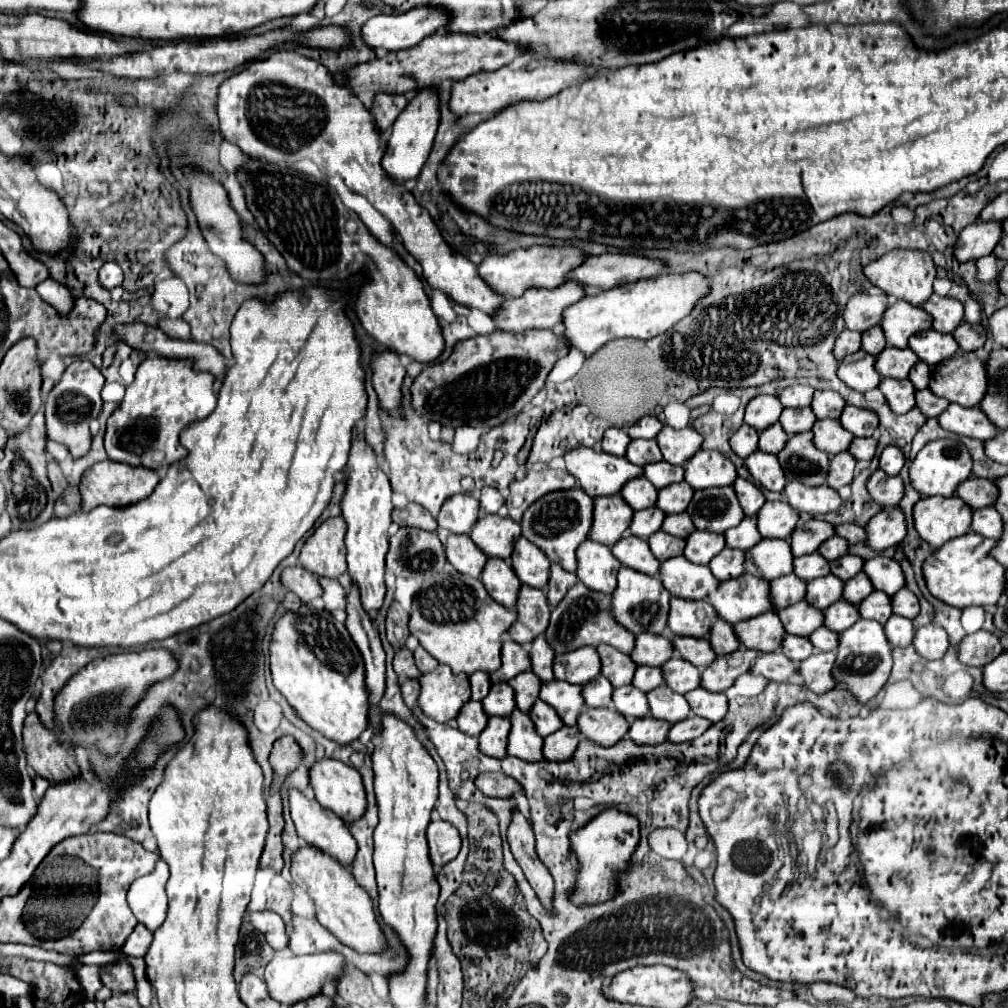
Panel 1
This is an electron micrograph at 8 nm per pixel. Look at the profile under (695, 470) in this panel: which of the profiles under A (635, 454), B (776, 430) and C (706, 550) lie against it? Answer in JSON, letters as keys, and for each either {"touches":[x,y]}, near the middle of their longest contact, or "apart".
{"A":"apart","B":"apart","C":"apart"}

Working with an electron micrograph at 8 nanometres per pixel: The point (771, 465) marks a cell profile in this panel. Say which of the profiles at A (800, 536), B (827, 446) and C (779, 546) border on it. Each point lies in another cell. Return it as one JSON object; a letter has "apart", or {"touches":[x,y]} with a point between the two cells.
{"A":"apart","B":"apart","C":"apart"}

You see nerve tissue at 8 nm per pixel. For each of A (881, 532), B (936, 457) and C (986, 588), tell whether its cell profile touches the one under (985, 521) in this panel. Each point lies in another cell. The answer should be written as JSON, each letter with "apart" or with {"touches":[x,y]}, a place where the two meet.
{"A":"apart","B":"apart","C":{"touches":[983,536]}}

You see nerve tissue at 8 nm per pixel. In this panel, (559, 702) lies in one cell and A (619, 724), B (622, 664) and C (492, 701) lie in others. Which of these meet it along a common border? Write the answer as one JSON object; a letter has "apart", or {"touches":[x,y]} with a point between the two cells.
{"A":{"touches":[578,715]},"B":"apart","C":"apart"}

